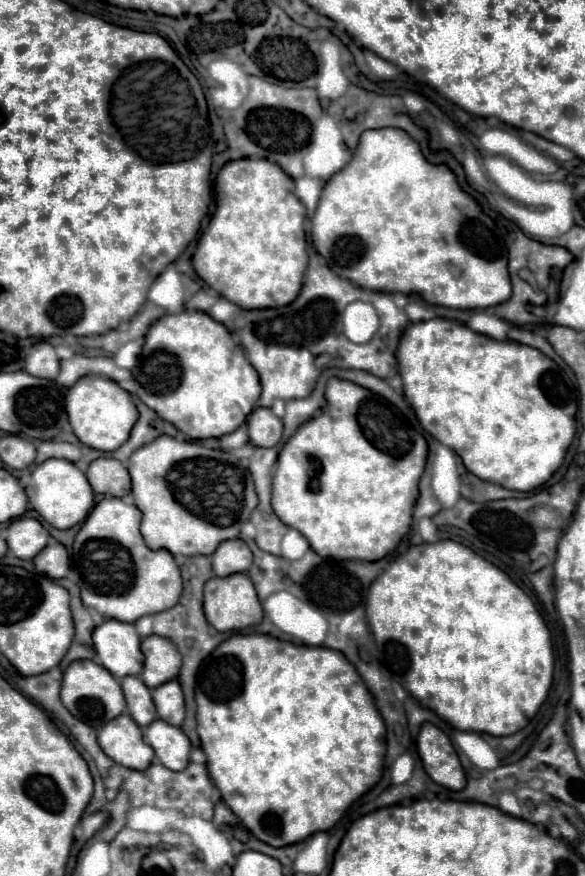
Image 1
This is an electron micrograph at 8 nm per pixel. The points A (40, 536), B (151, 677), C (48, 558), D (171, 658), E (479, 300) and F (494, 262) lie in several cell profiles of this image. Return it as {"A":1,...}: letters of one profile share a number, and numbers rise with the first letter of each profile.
{"A":1,"B":2,"C":3,"D":2,"E":4,"F":4}

